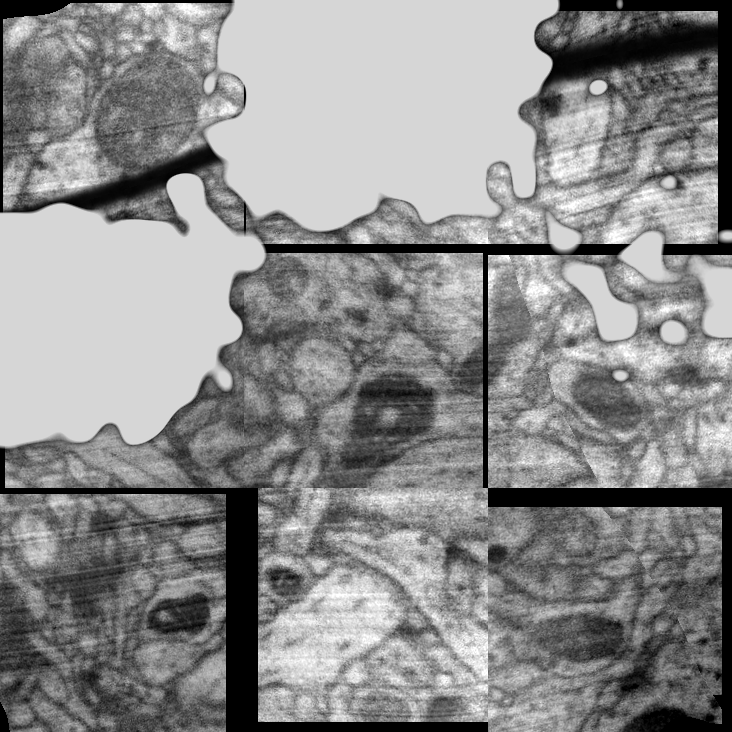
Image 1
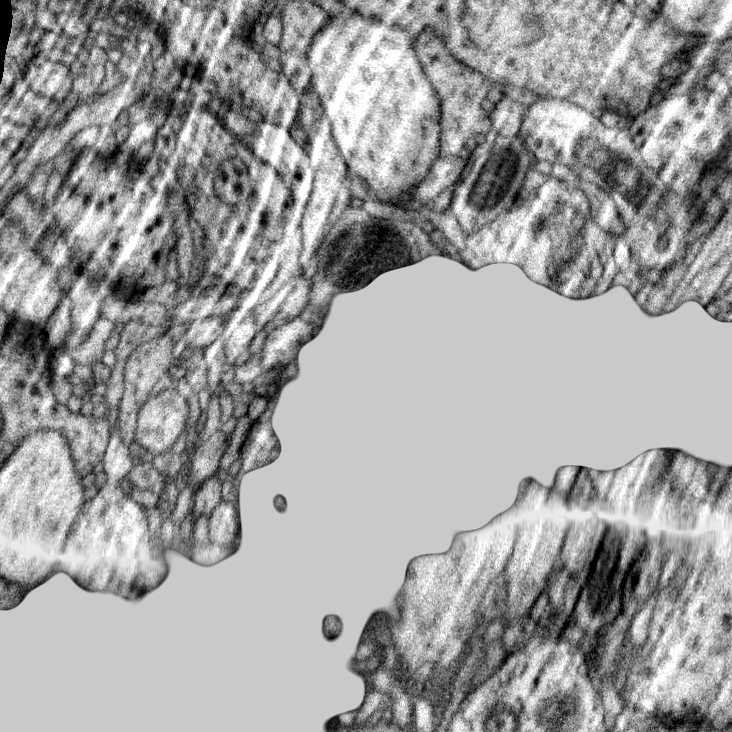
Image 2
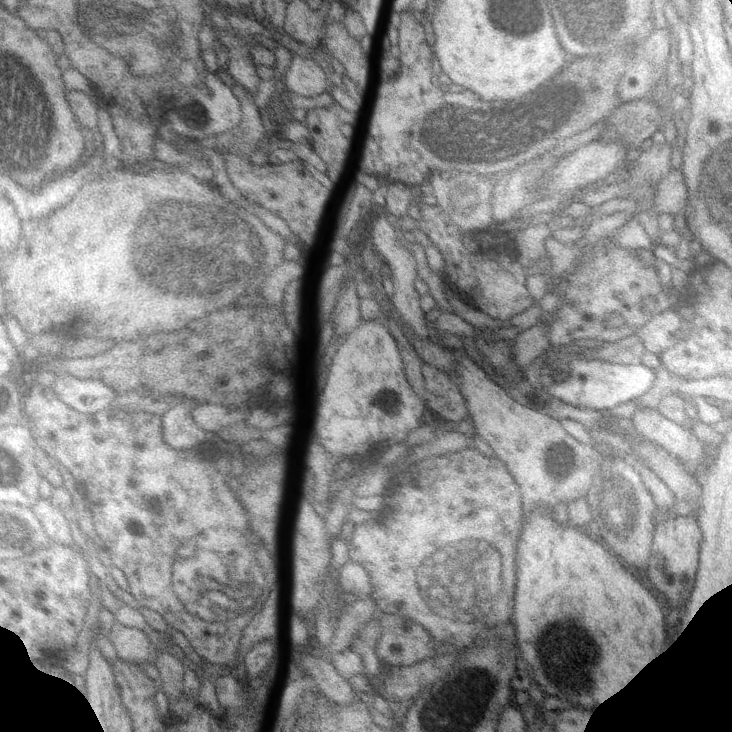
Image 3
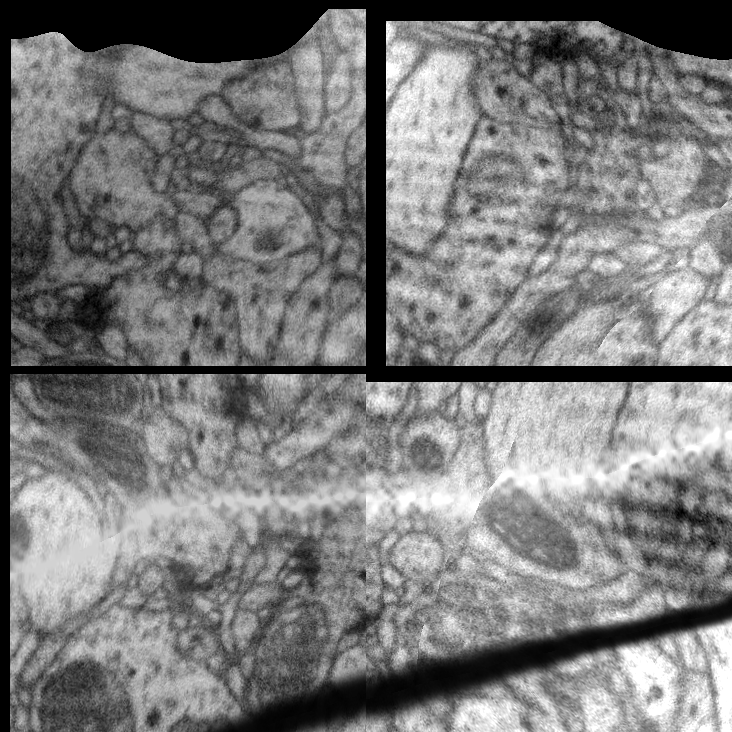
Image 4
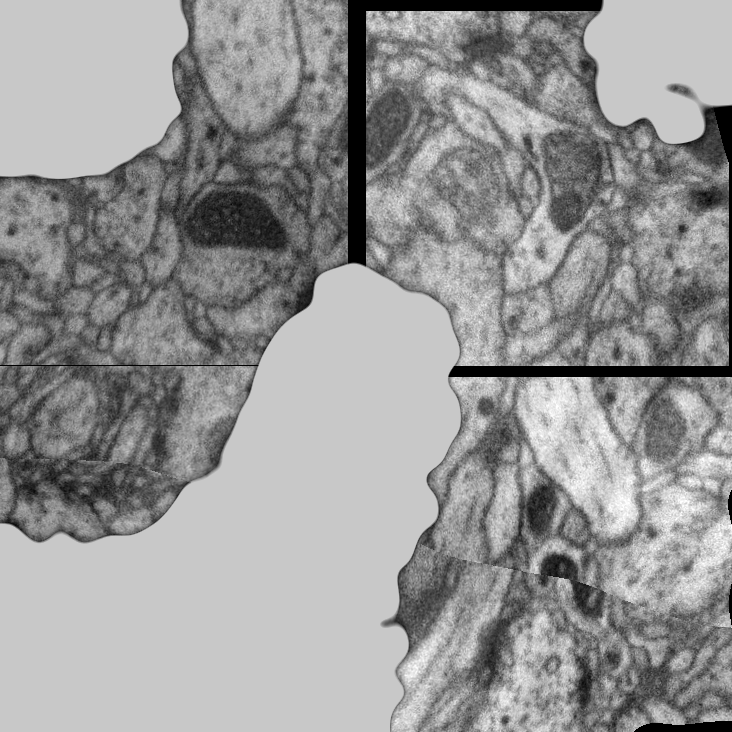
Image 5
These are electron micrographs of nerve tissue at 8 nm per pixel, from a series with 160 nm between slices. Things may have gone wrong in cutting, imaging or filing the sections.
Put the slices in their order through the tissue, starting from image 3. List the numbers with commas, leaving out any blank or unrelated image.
3, 4, 1, 5, 2

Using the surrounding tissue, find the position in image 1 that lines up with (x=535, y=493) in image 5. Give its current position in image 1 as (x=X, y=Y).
(x=283, y=572)

